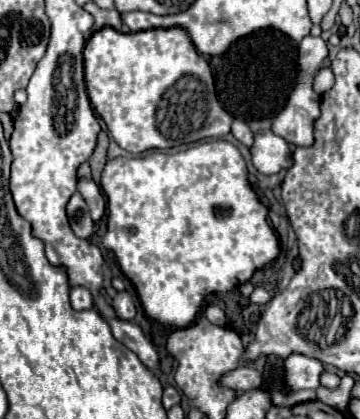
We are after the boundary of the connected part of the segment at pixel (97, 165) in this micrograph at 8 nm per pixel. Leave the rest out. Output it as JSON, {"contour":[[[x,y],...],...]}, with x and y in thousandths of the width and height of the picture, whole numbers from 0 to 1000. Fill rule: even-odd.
{"contour":[[[292,313],[275,317],[275,337],[269,337],[269,351],[247,379],[247,394],[253,394],[253,408],[258,408],[258,432],[275,437],[281,427],[281,408],[286,408],[286,394],[297,384],[297,351],[303,351],[303,327]]]}

